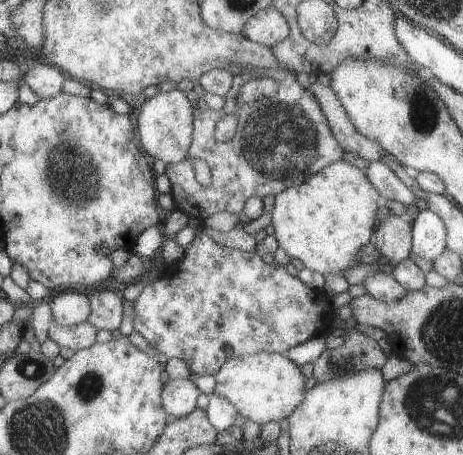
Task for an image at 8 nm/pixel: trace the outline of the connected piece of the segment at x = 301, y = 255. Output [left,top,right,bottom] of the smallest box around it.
[270,160,382,275]

